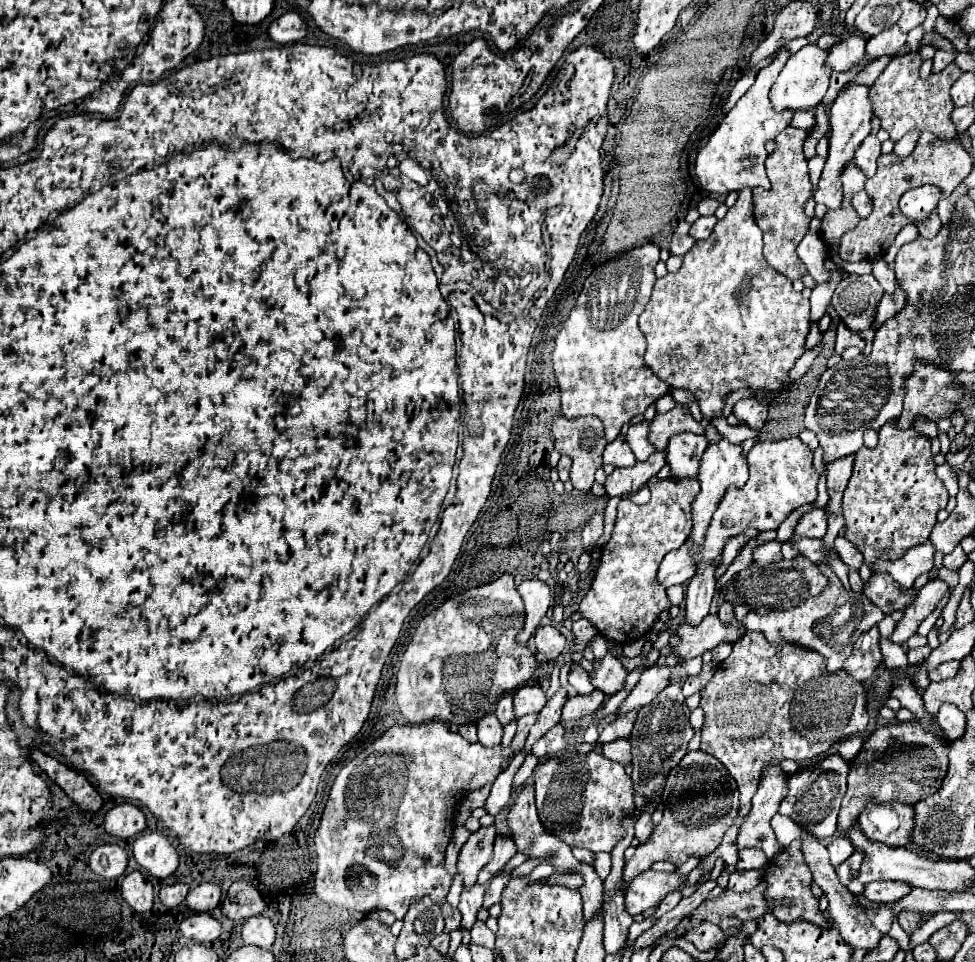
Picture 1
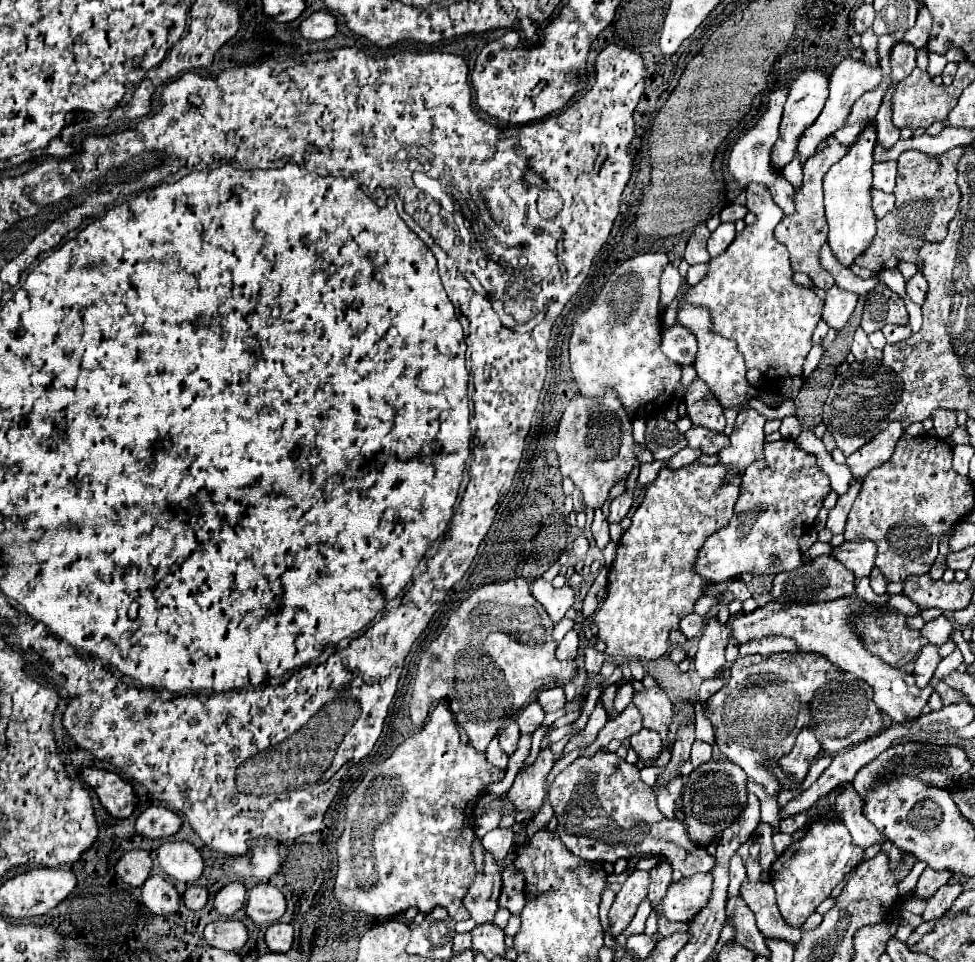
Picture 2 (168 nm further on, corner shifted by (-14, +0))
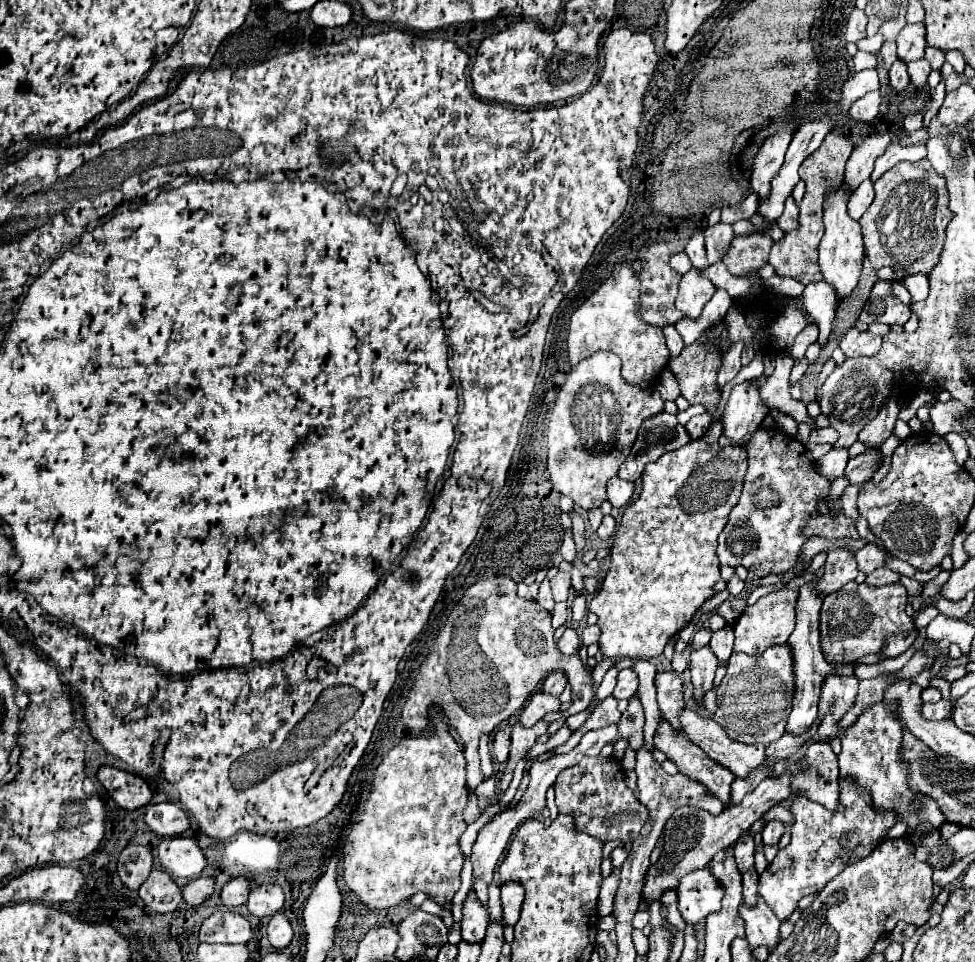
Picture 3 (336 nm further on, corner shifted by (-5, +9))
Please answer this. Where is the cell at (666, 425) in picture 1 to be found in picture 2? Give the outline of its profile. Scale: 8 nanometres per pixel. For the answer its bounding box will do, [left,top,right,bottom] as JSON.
[684,379,726,431]

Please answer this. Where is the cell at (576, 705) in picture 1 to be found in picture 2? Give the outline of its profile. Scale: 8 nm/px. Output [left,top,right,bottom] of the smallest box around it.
[614,683,634,713]

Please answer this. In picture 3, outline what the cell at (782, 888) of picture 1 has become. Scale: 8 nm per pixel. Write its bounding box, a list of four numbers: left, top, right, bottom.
[759,780,897,922]

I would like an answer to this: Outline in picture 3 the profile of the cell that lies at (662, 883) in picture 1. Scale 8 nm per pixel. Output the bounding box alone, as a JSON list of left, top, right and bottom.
[677,868,723,924]

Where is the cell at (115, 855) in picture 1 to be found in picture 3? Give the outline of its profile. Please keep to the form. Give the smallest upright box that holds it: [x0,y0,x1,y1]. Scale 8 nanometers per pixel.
[117,844,153,890]

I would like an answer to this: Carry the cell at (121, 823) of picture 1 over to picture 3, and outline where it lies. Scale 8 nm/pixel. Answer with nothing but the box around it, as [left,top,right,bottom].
[145,802,189,836]

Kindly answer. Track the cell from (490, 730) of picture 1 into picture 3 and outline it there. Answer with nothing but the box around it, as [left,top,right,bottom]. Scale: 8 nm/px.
[493,724,511,762]

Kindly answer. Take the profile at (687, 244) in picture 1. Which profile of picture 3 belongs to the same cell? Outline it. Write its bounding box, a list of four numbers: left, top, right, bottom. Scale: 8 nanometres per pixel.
[685,228,709,268]

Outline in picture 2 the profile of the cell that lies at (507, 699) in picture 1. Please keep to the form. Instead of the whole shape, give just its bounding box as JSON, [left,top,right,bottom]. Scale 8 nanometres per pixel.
[516,701,546,735]

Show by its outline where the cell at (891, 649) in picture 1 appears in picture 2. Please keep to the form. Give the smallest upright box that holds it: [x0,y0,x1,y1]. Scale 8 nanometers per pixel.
[912,643,942,687]

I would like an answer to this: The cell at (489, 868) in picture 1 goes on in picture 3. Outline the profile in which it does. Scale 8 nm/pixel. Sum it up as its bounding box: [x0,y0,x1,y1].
[501,882,523,924]

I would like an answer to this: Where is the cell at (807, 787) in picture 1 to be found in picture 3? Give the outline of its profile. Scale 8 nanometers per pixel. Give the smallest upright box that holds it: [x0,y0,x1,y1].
[761,820,783,844]

